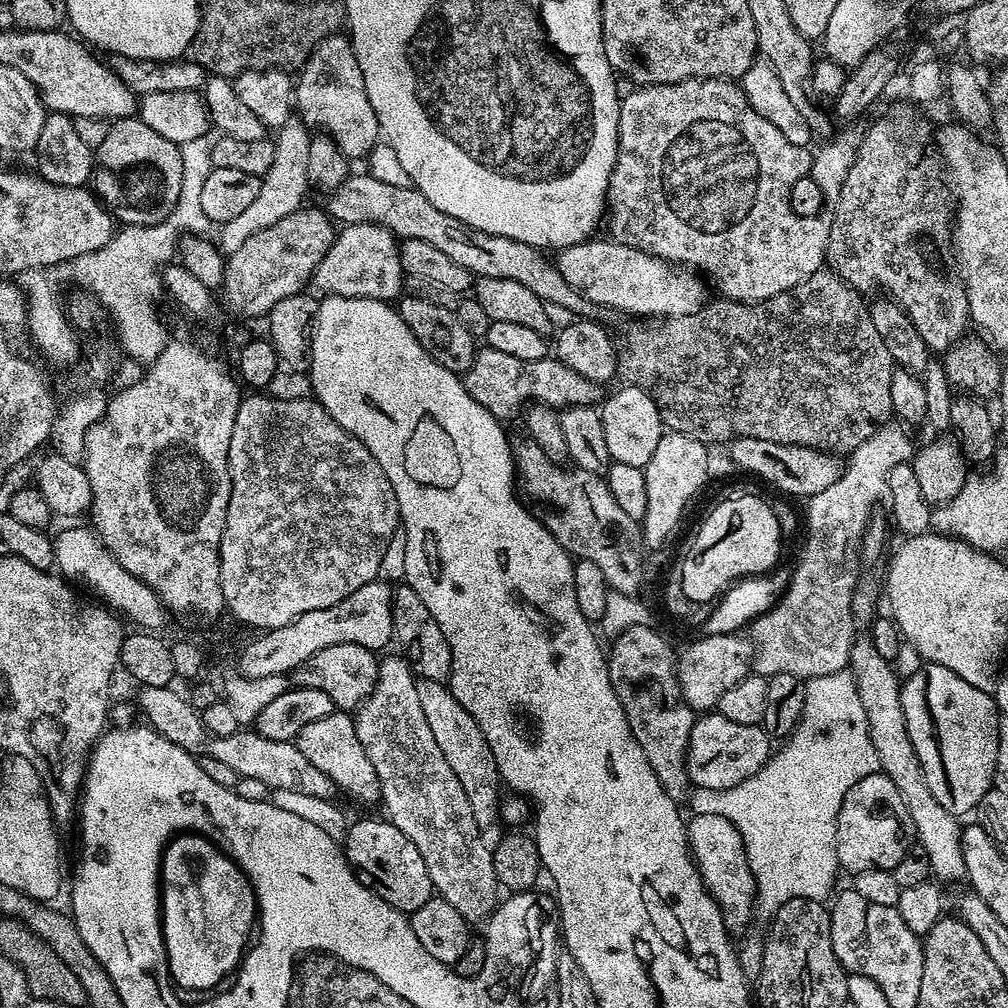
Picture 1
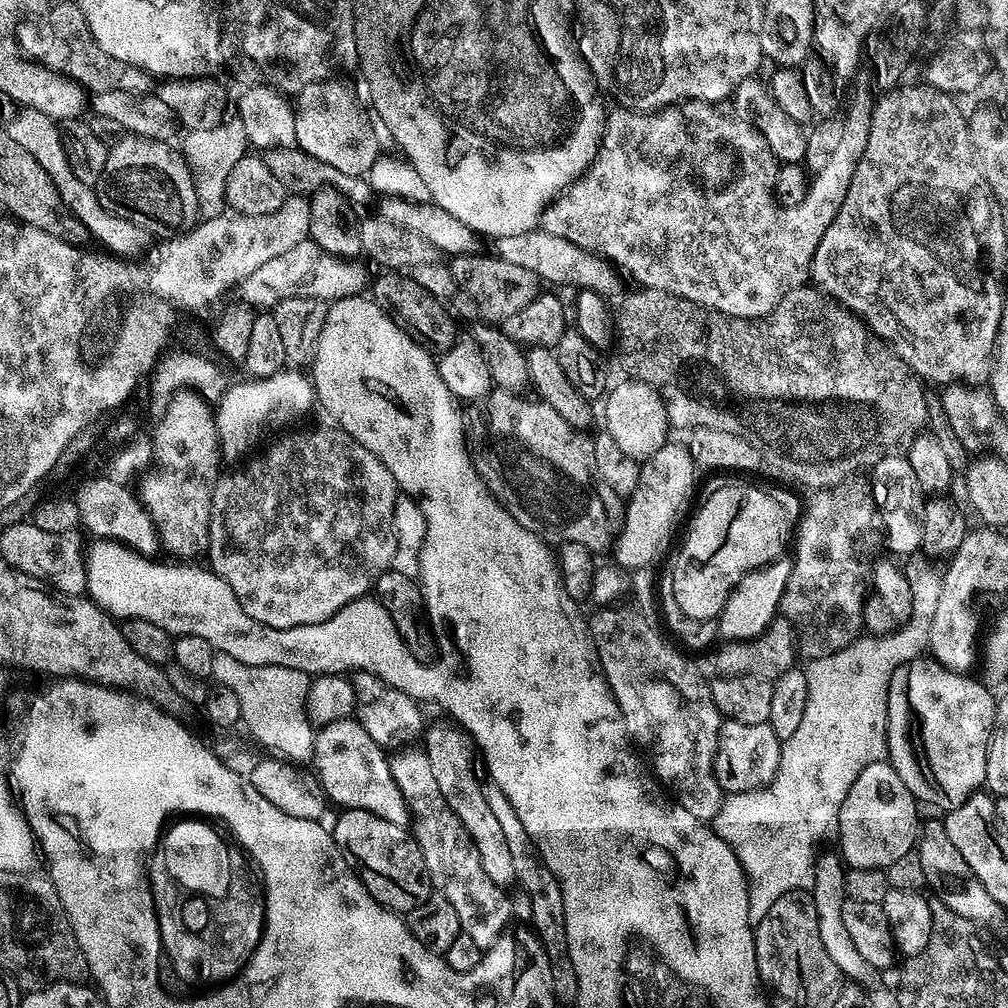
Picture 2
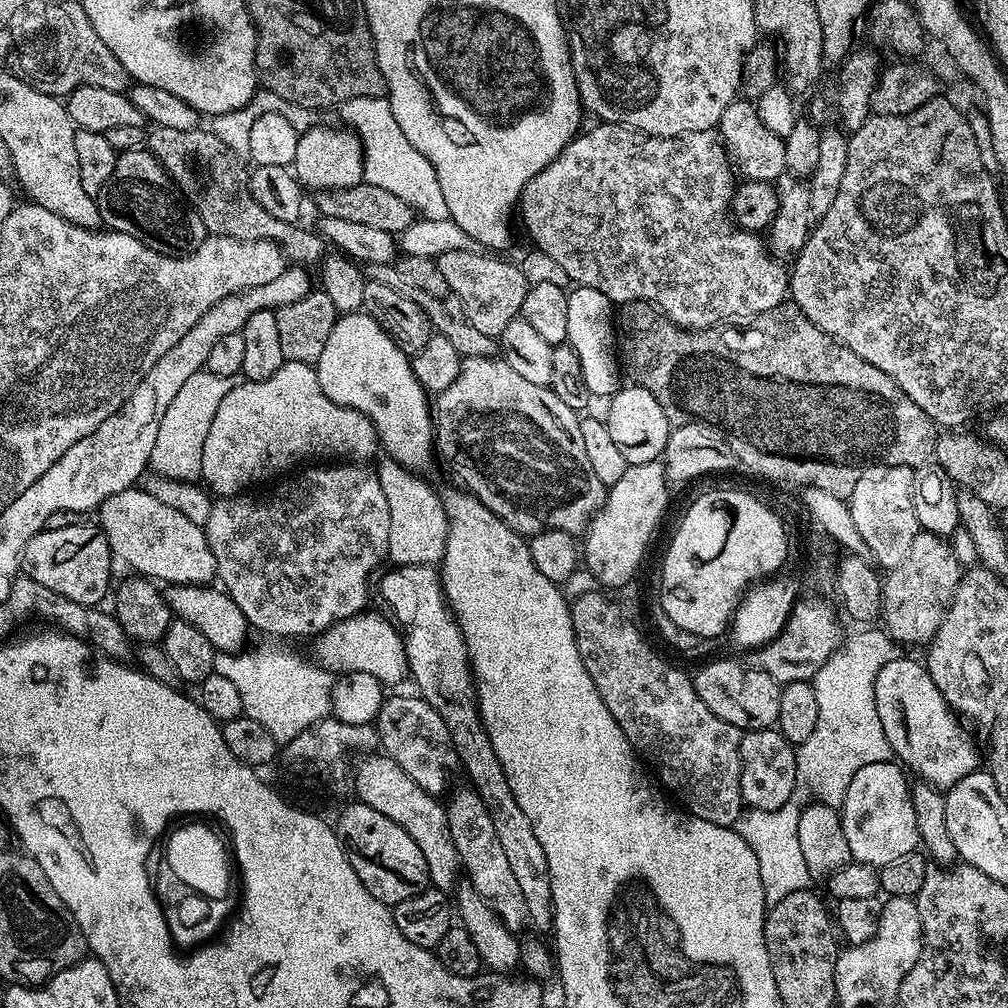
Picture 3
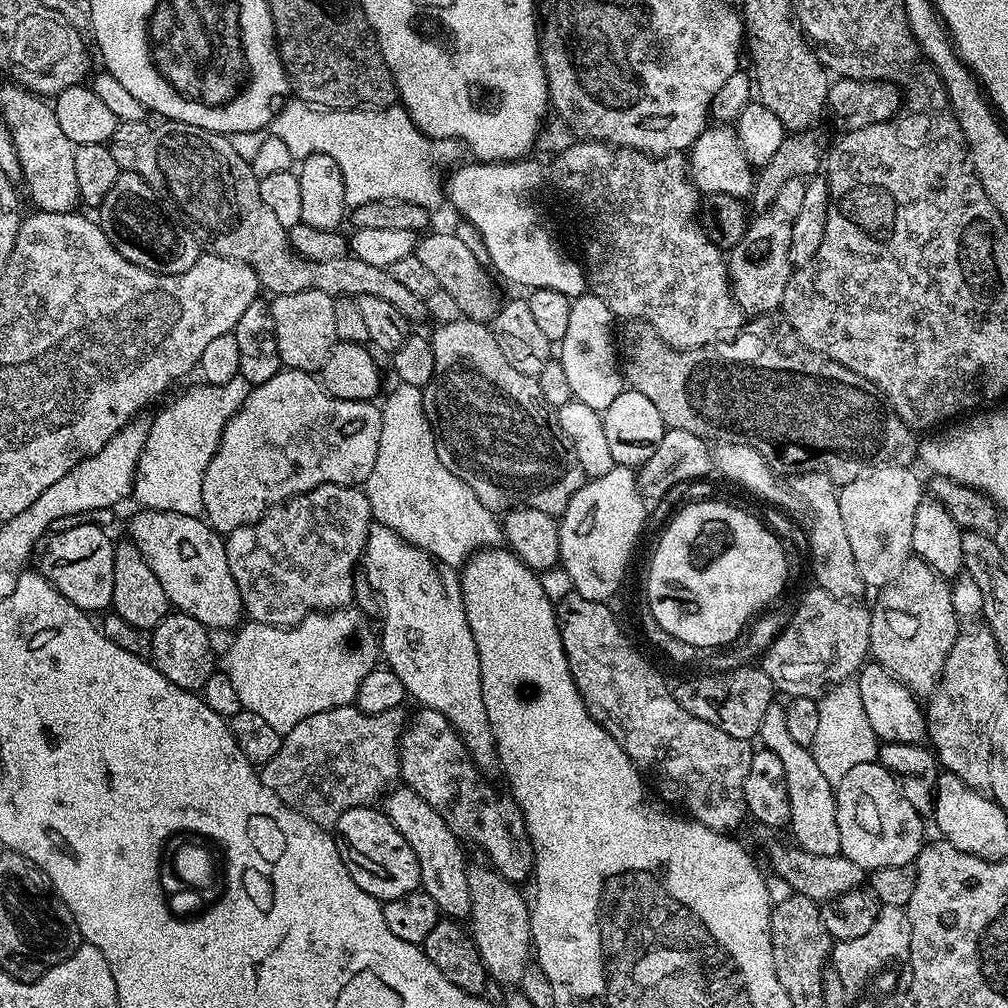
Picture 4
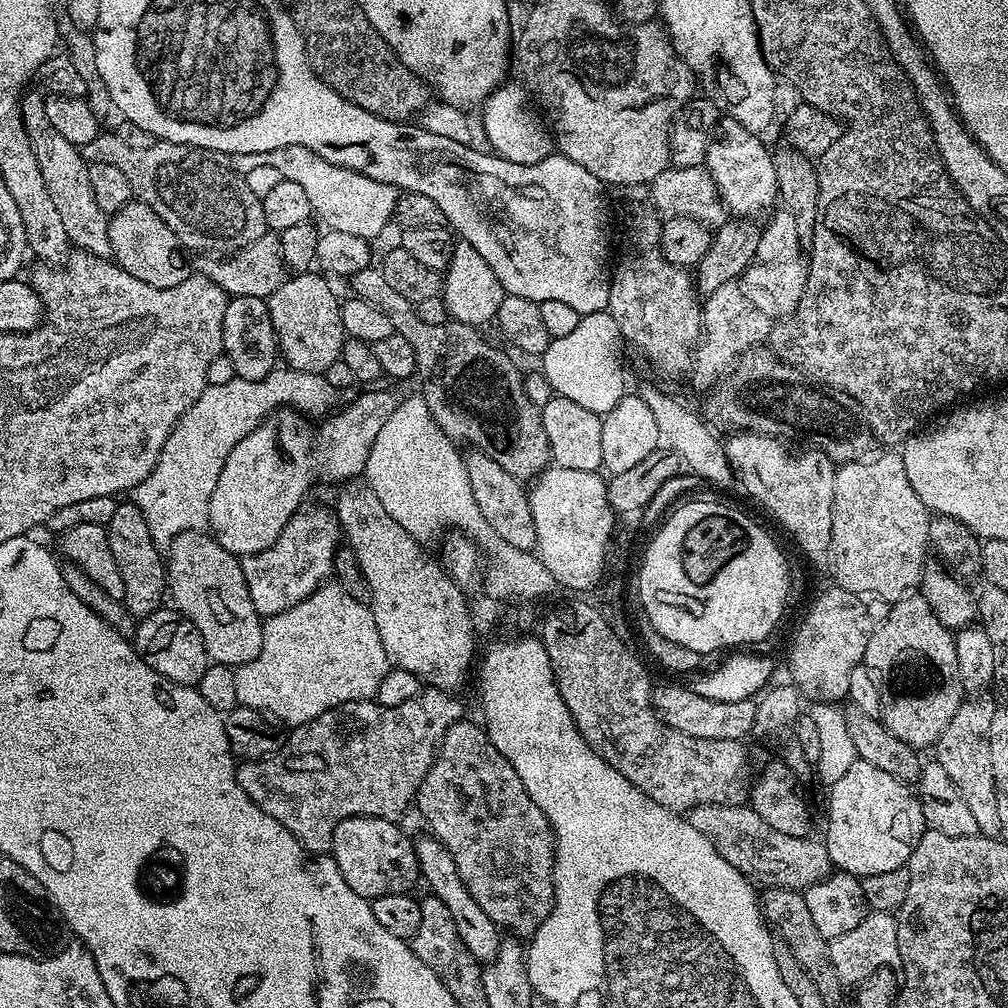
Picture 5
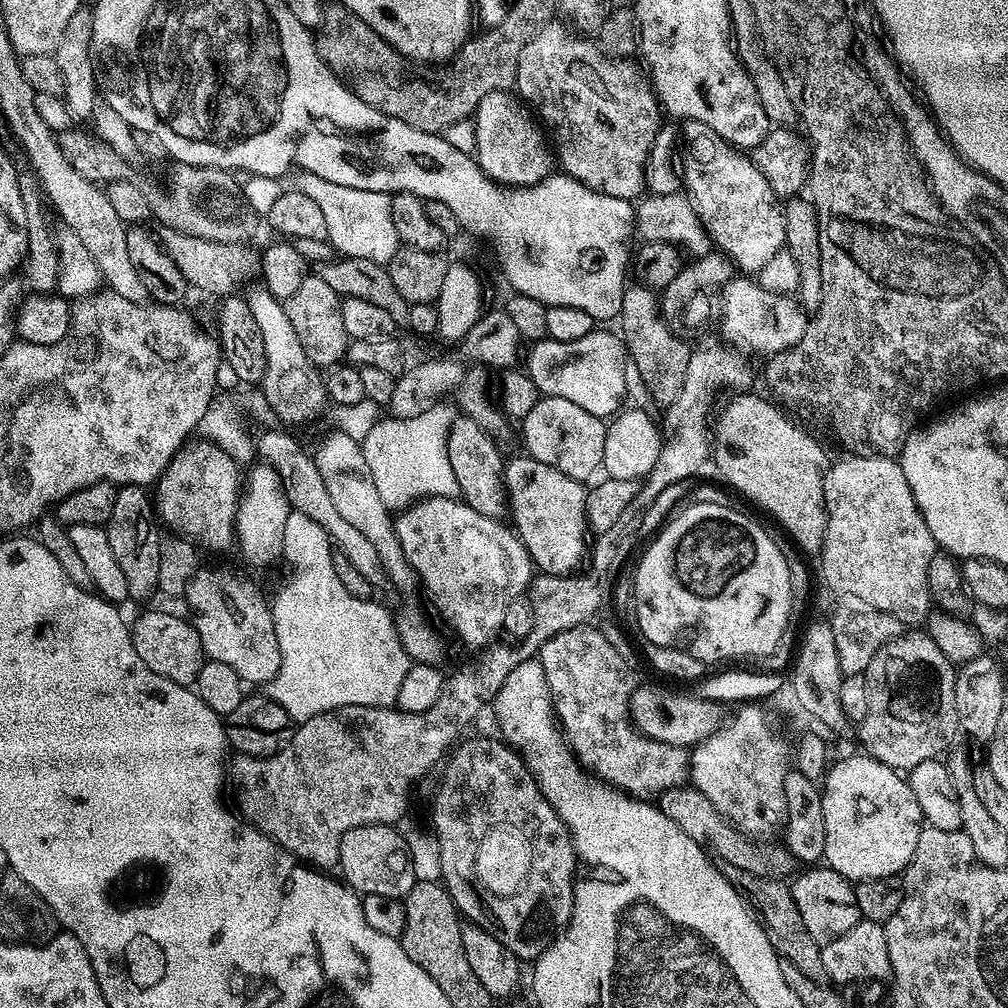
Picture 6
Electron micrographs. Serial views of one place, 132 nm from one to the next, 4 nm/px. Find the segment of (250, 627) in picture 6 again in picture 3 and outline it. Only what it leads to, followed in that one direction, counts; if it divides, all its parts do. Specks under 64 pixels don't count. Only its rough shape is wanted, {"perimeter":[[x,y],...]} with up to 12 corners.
{"perimeter":[[133,486],[98,527],[133,573],[211,585],[203,527]]}

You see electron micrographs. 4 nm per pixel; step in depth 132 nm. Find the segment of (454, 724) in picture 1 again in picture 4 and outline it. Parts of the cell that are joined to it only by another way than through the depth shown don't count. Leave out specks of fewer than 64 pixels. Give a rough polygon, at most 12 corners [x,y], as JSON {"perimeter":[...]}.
{"perimeter":[[469,863],[470,935],[489,977],[519,985],[533,955],[517,885]]}

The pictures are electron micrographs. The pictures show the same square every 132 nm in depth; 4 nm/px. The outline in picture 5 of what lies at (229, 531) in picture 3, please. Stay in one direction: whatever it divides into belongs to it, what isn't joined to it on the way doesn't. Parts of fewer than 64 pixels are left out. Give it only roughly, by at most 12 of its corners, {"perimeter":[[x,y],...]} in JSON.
{"perimeter":[[301,507],[240,560],[261,618],[333,575],[335,511]]}

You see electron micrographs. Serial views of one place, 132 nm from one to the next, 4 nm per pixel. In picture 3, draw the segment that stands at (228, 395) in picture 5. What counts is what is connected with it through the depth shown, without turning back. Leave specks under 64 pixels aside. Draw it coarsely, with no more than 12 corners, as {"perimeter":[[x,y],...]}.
{"perimeter":[[233,379],[186,380],[159,422],[157,475],[200,476],[208,429]]}

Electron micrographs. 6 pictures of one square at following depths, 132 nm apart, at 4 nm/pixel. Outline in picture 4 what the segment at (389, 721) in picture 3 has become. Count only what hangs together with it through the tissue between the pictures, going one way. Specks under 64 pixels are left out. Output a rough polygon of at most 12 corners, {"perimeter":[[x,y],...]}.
{"perimeter":[[425,707],[400,737],[400,780],[481,848],[529,879],[524,816]]}

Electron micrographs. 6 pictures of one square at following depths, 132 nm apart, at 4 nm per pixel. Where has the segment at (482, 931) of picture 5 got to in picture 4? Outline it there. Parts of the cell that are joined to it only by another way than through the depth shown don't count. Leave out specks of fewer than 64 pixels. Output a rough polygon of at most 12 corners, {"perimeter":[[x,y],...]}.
{"perimeter":[[414,790],[382,811],[418,858],[420,888],[448,918],[467,917],[462,841]]}

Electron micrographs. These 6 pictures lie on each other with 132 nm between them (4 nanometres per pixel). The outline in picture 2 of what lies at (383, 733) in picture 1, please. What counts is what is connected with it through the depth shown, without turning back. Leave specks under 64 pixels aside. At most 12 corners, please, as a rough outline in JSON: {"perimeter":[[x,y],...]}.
{"perimeter":[[427,751],[389,759],[437,895],[487,950],[512,920]]}

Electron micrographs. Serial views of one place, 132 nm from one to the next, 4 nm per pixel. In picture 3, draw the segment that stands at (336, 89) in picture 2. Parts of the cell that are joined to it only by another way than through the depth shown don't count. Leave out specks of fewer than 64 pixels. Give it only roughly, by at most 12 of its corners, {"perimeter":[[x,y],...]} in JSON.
{"perimeter":[[323,122],[299,133],[291,167],[305,189],[361,183],[355,132]]}

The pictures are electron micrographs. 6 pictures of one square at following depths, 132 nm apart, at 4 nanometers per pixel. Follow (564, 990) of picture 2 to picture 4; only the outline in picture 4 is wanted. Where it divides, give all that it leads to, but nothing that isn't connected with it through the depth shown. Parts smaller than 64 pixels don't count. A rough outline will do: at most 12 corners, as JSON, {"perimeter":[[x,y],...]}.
{"perimeter":[[368,531],[383,663],[497,771],[457,569]]}

